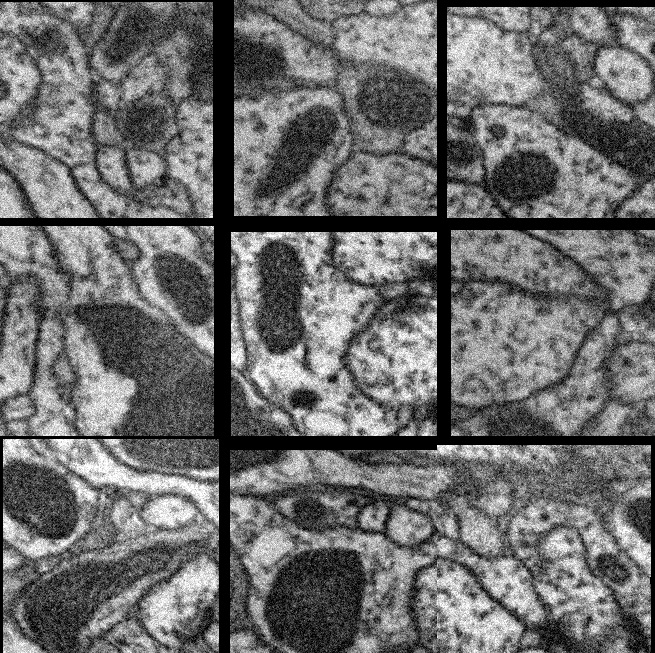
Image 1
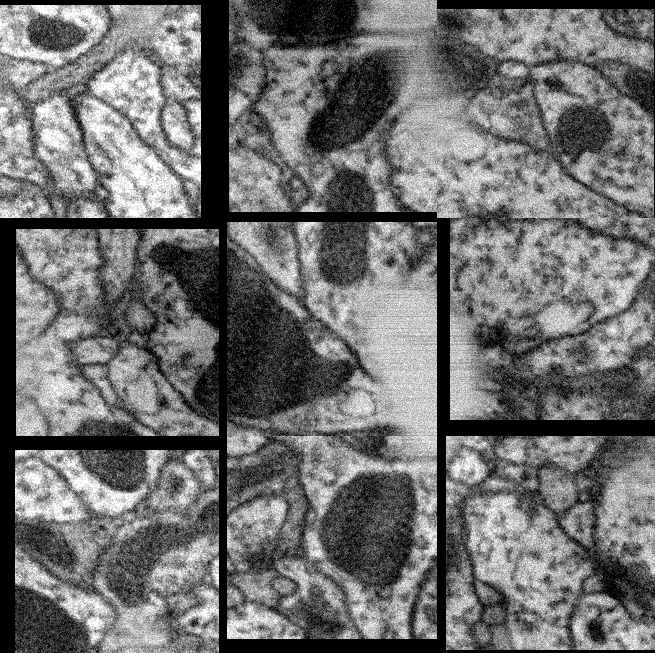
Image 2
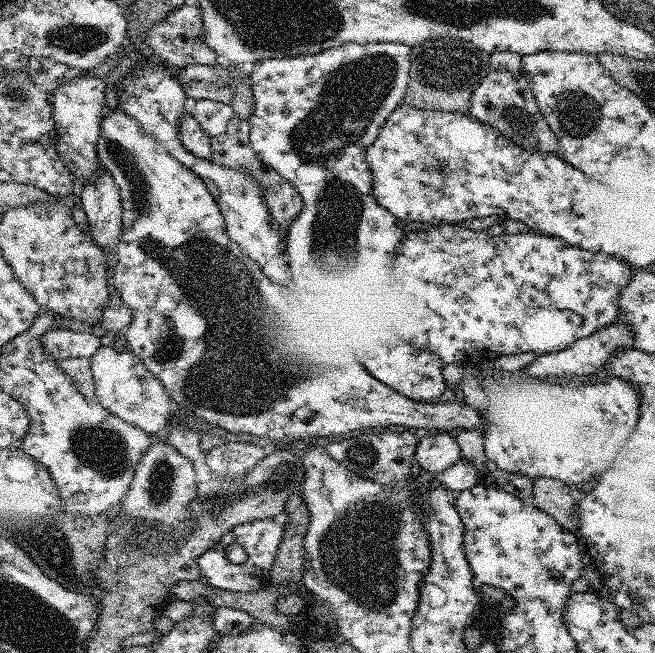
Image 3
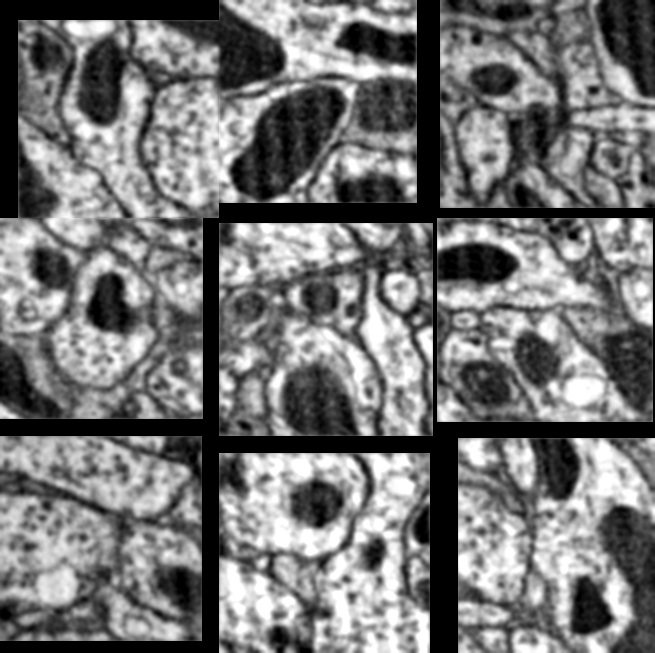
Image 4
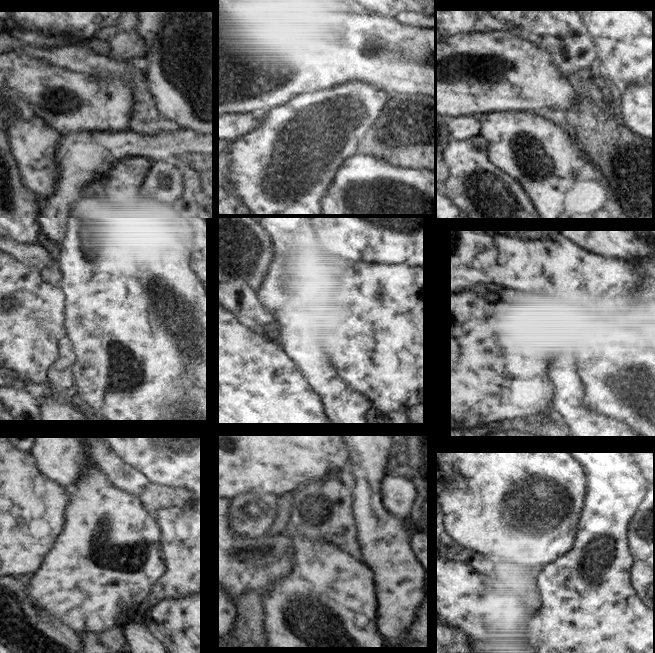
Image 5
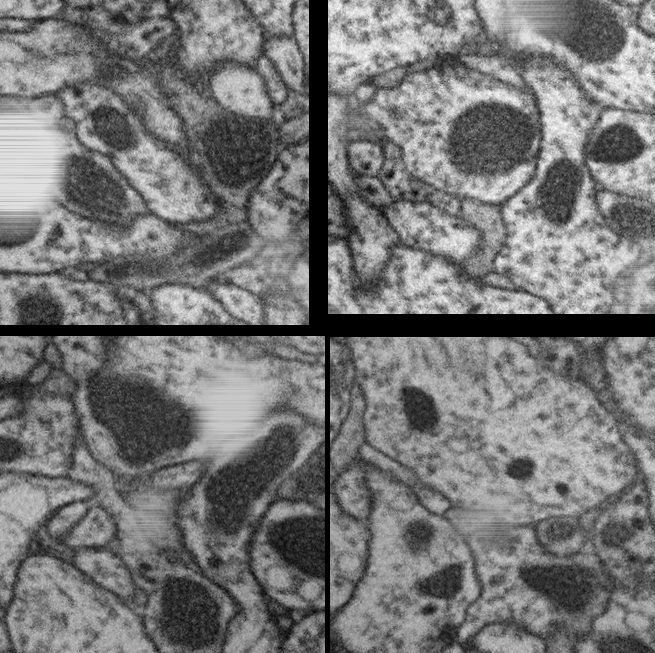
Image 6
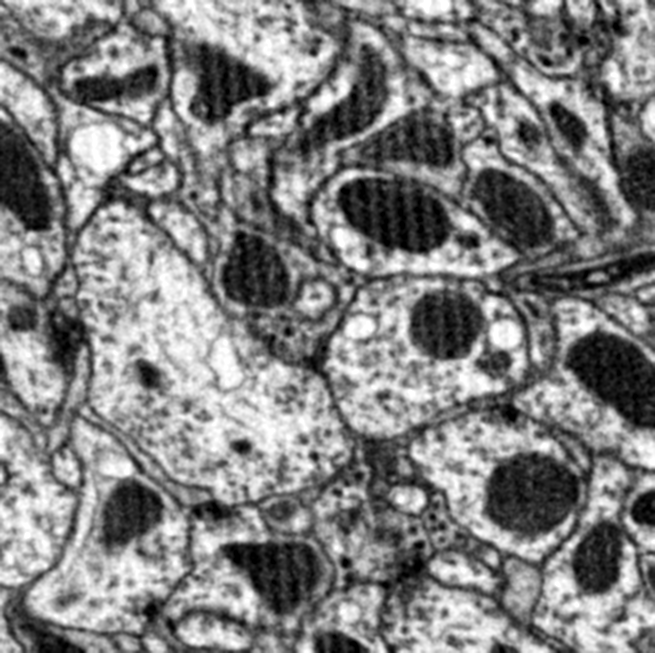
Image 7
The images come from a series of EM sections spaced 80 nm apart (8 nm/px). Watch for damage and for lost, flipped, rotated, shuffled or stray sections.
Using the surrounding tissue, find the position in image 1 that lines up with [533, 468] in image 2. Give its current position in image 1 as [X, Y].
[461, 527]

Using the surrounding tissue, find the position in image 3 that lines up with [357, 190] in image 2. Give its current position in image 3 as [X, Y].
[343, 198]

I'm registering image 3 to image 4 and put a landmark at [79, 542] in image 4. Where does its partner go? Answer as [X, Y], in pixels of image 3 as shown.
[571, 285]

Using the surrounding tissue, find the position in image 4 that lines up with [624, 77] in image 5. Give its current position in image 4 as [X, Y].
[626, 271]

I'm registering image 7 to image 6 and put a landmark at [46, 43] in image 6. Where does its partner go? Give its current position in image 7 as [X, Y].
[472, 51]

